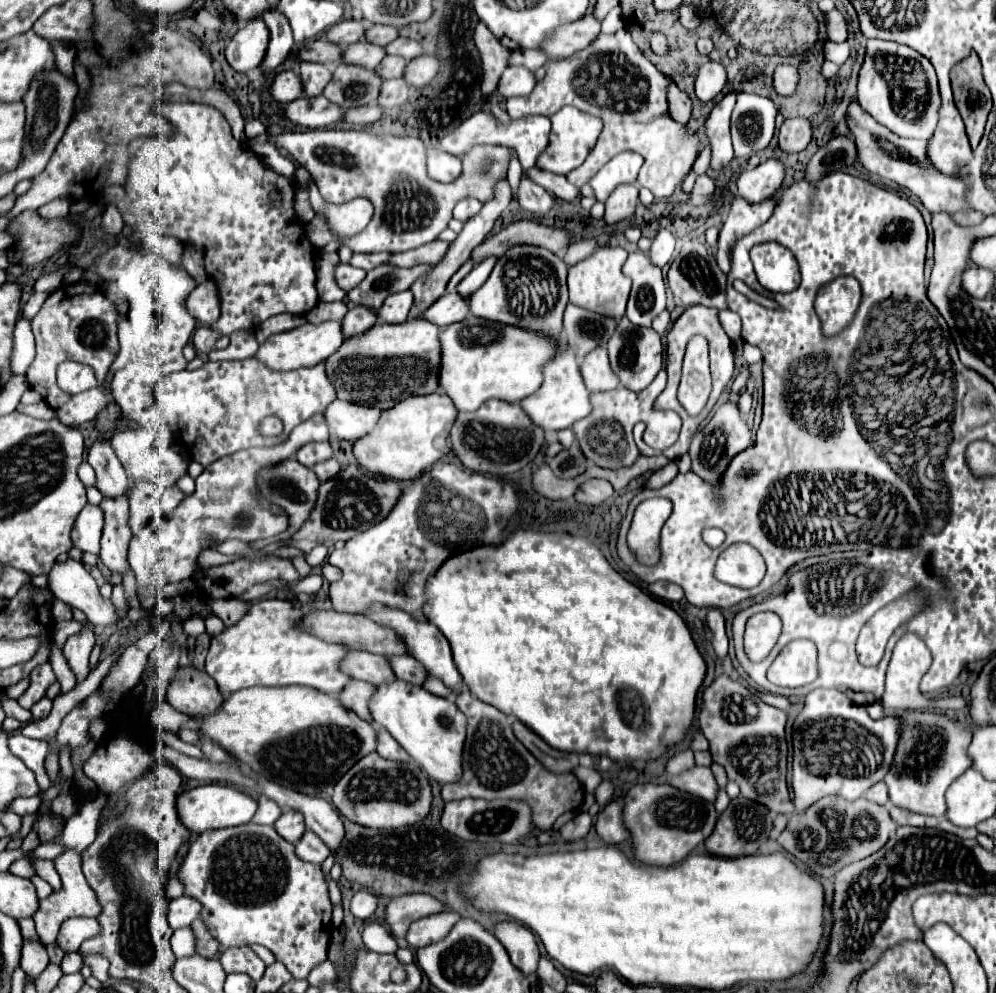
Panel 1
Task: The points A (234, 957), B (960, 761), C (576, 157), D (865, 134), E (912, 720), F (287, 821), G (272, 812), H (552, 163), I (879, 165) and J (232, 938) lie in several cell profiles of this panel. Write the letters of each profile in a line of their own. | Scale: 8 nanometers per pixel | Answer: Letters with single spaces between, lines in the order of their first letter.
A
B E
C H
D I
F
G
J

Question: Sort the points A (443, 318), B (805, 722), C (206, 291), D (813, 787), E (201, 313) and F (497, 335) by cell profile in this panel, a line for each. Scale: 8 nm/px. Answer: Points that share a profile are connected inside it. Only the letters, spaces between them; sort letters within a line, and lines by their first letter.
A
B D
C E
F

